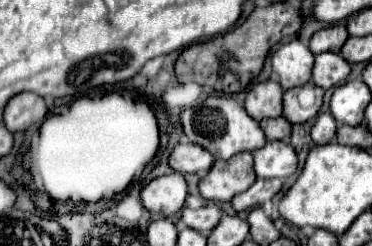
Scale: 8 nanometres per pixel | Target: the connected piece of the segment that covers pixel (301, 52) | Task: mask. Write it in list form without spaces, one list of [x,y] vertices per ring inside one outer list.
[[[298,39],[282,45],[270,57],[272,71],[278,75],[282,89],[292,89],[310,81],[314,55]]]

